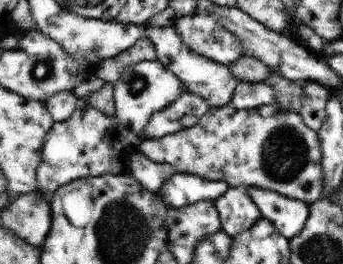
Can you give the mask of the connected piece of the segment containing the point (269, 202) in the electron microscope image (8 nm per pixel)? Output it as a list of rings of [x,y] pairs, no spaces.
[[[243,186],[243,188],[246,190],[246,195],[255,201],[262,216],[268,219],[284,237],[290,240],[305,227],[310,217],[310,204],[254,186]]]

